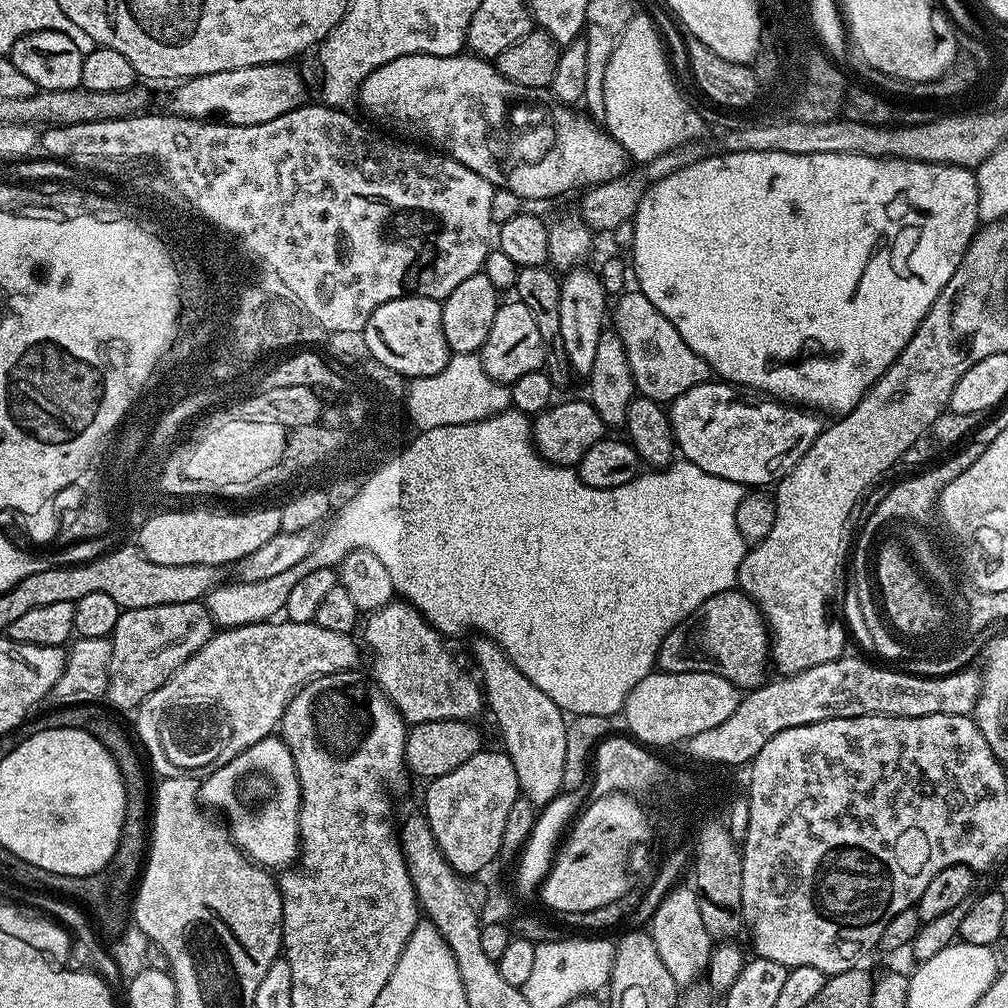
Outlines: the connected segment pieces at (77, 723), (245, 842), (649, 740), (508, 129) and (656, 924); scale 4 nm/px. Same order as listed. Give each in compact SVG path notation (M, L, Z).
M99 703L56 706L53 707L53 712L42 717L38 724L40 728L85 728L91 736L98 738L98 742L102 742L102 746L106 746L106 750L118 766L124 783L124 831L120 833L120 844L113 852L110 866L106 870L99 869L97 873L88 873L87 876L67 876L54 874L48 868L33 866L28 868L28 876L32 876L34 886L48 888L44 890L71 898L96 911L104 920L103 935L109 937L122 935L134 912L134 893L142 875L142 865L146 860L146 829L150 824L150 784L148 788L149 773L133 737L128 737L124 733L123 726L111 716L111 711L103 712L100 707Z
M273 734L262 742L254 742L254 746L242 750L242 754L230 762L207 773L200 785L200 800L224 811L232 841L255 864L269 870L284 870L297 859L300 850L300 783L294 758L279 735Z
M654 670L627 695L622 719L631 737L650 748L686 742L694 734L714 729L740 705L741 689L716 672L662 672Z
M406 54L402 58L394 58L394 62L386 62L386 66L378 66L374 74L361 82L358 104L368 111L369 121L377 120L372 122L385 124L380 125L385 129L408 131L410 135L417 136L412 137L417 141L443 150L462 162L462 166L474 170L474 174L482 174L493 189L514 190L514 194L518 194L524 202L548 200L571 188L584 190L589 186L605 184L608 180L619 180L629 171L628 152L591 116L575 107L547 99L539 100L536 96L539 95L533 89L510 82L496 70L491 59L483 56Z
M676 886L661 900L658 910L650 921L650 931L658 946L658 956L666 965L666 970L674 974L677 986L692 986L696 979L703 977L708 971L708 963L712 957L714 938L706 930L702 922L700 897L695 887Z

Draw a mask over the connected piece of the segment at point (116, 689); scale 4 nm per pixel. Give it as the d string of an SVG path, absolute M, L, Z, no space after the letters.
M178 602L166 606L146 606L145 608L125 608L120 613L118 622L111 634L112 649L110 650L110 670L108 671L108 691L106 700L113 704L113 709L131 713L140 707L140 703L158 686L162 686L180 669L187 660L214 635L212 616L207 607L200 602Z

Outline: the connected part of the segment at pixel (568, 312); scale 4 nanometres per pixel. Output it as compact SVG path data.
M575 267L571 271L563 273L560 280L560 297L558 298L560 345L568 359L569 369L575 375L577 372L580 378L588 377L590 366L594 366L594 357L596 357L598 350L598 338L600 333L605 331L606 317L610 312L610 297L605 292L599 275L593 269L591 272L586 267Z

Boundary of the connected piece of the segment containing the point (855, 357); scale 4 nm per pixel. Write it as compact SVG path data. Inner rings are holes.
M746 150L745 152L721 151L719 155L705 155L693 164L687 164L685 168L672 172L666 178L647 185L644 196L640 199L638 210L630 221L634 226L634 244L630 251L630 257L632 257L632 260L630 259L630 268L634 273L635 283L636 280L640 283L637 284L638 290L646 298L650 298L650 302L654 302L654 306L660 313L666 318L670 318L670 322L678 330L678 334L682 334L682 342L686 342L686 346L690 346L690 350L694 350L694 354L698 354L698 358L705 360L709 369L721 381L741 388L755 390L760 394L767 394L769 397L781 402L791 402L808 410L819 410L821 413L836 412L835 414L848 412L854 406L858 406L858 402L872 389L874 382L878 382L878 378L882 378L882 374L886 374L888 367L896 361L898 354L902 354L902 350L908 345L910 338L914 338L922 318L926 318L930 306L934 306L934 298L938 298L942 286L946 286L946 282L950 282L954 270L962 262L962 258L968 249L968 243L976 235L980 224L980 219L978 218L978 186L976 185L975 171L971 168L963 168L954 164L927 164L921 160L870 158L869 156L859 156L858 154L782 154L781 152L771 152L770 150Z

